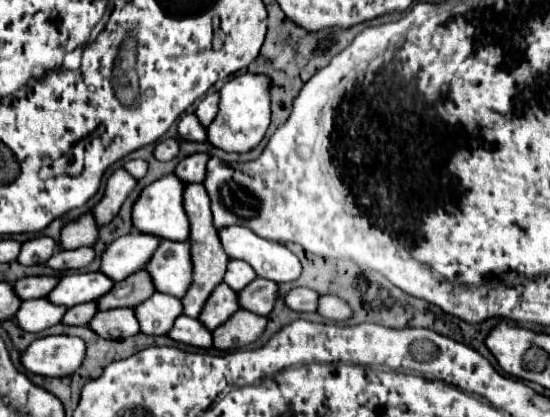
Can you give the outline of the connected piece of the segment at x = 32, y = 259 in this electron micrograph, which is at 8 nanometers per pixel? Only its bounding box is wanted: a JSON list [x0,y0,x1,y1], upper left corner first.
[16,237,56,265]

